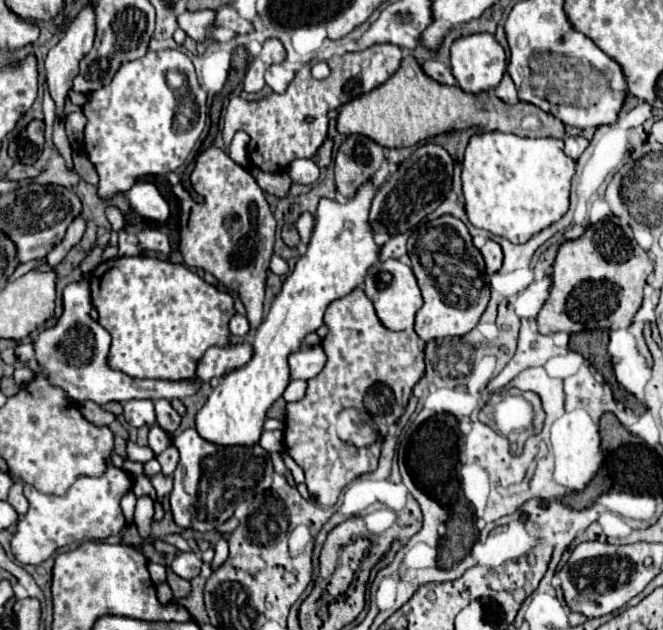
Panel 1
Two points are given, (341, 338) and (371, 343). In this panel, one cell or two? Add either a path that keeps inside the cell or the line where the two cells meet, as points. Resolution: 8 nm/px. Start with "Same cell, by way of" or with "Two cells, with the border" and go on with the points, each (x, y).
Same cell, by way of (341, 339), (350, 350)

